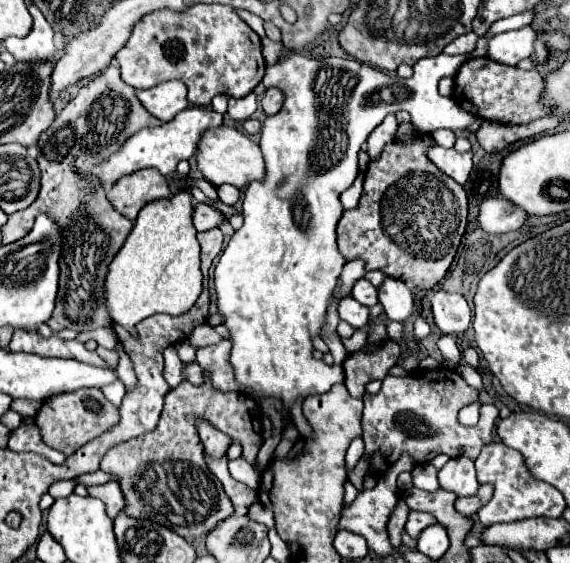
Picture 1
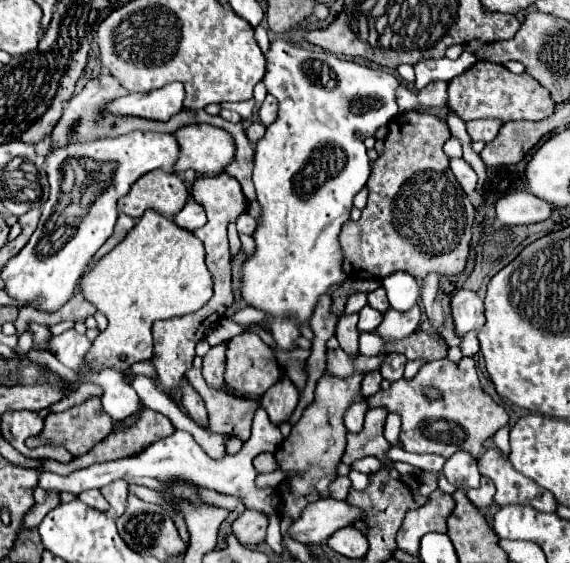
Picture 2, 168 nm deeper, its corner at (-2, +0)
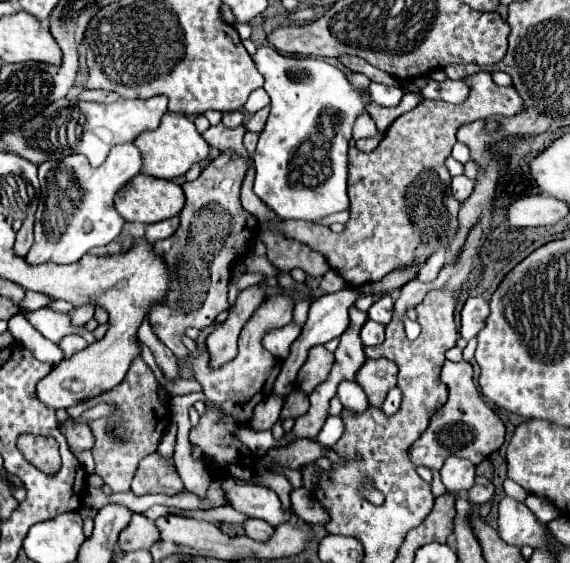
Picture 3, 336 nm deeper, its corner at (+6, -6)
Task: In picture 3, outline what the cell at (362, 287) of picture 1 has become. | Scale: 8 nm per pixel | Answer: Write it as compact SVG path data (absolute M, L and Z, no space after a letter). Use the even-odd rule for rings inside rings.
M383 296L379 302L375 302L371 308L369 308L369 318L387 326L393 318L393 298L391 296Z

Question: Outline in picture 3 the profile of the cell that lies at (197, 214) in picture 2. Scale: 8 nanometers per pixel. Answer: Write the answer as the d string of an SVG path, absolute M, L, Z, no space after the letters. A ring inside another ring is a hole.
M169 218L169 220L161 220L161 222L155 222L155 224L147 224L145 226L145 240L149 244L155 244L157 240L165 240L169 238L175 230L177 230L177 222L179 218Z

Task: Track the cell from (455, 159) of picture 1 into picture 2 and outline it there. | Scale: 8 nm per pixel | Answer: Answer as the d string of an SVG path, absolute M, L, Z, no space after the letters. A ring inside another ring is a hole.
M449 158L449 168L453 170L453 174L455 174L457 182L461 184L461 188L467 194L471 194L475 190L475 186L477 186L477 174L475 174L475 170L463 158Z

